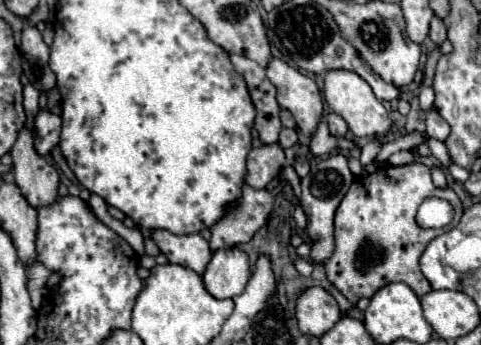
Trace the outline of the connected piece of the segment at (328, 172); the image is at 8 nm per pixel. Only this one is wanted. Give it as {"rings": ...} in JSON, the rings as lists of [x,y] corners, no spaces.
{"rings":[[[343,154],[319,160],[315,164],[311,164],[311,172],[301,180],[301,206],[307,214],[307,234],[311,236],[311,260],[317,264],[325,264],[329,260],[329,256],[333,254],[333,214],[341,202],[341,198],[347,194],[351,182],[353,182],[353,174],[347,166],[347,158]]]}

